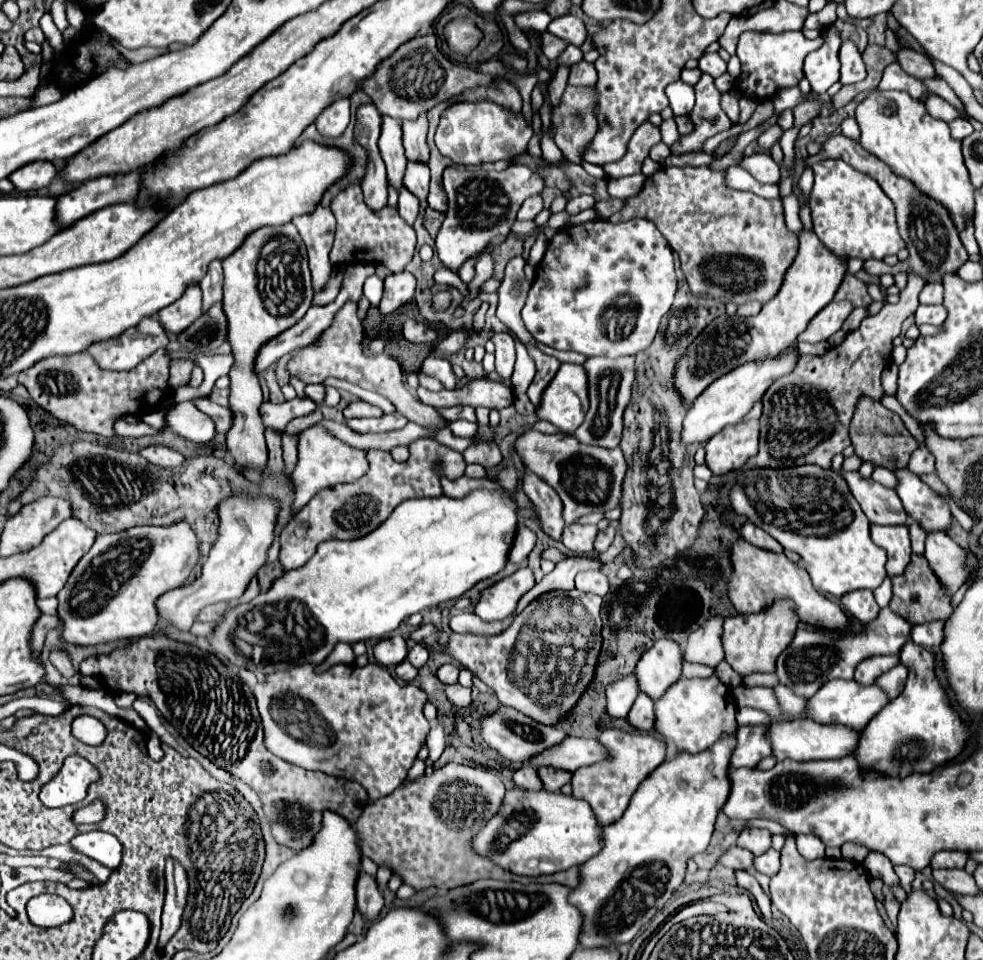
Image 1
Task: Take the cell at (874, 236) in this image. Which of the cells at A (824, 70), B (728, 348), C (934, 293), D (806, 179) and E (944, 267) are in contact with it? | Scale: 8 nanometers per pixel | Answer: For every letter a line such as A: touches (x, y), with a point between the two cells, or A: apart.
A: apart
B: touches (827, 247)
C: apart
D: touches (812, 184)
E: touches (878, 185)

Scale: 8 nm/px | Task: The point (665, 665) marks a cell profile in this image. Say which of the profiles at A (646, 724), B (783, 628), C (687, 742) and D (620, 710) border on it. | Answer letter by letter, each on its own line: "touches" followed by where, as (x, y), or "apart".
A: touches (647, 695)
B: apart
C: touches (668, 688)
D: touches (636, 682)

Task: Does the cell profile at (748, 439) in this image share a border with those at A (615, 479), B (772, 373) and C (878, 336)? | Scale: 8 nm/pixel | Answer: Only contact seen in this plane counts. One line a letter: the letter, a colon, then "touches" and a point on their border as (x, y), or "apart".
A: apart
B: touches (721, 429)
C: touches (757, 449)

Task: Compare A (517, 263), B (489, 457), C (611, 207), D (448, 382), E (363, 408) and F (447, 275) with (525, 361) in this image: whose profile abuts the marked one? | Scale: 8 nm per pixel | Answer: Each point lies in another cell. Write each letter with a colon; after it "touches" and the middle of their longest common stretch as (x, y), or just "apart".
A: touches (520, 341)
B: apart
C: apart
D: apart
E: apart
F: apart

